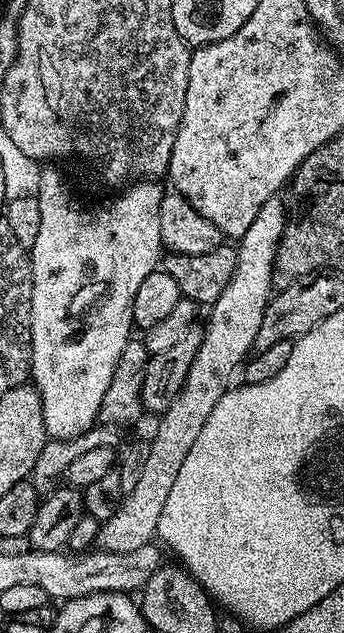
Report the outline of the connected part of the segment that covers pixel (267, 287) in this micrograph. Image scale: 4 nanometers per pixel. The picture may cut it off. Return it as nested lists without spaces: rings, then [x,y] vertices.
[[[274,196],[262,203],[246,235],[238,239],[234,275],[230,283],[226,283],[226,291],[222,291],[222,295],[218,295],[216,302],[207,310],[208,322],[202,325],[200,346],[194,363],[190,363],[186,383],[170,407],[159,414],[156,434],[148,441],[150,455],[146,455],[142,476],[138,483],[134,483],[134,491],[124,494],[120,509],[114,511],[114,515],[110,515],[110,519],[103,521],[100,526],[96,545],[103,552],[132,552],[157,540],[158,519],[162,519],[166,499],[174,487],[174,479],[178,479],[178,470],[182,468],[186,455],[190,455],[190,447],[194,447],[198,435],[202,435],[202,427],[206,427],[210,411],[218,407],[218,399],[222,399],[222,395],[233,384],[232,376],[241,372],[244,362],[253,352],[252,344],[258,335],[258,327],[262,327],[262,315],[266,315],[266,307],[274,293],[272,273],[274,277],[276,252],[287,222],[285,202],[279,196]]]

